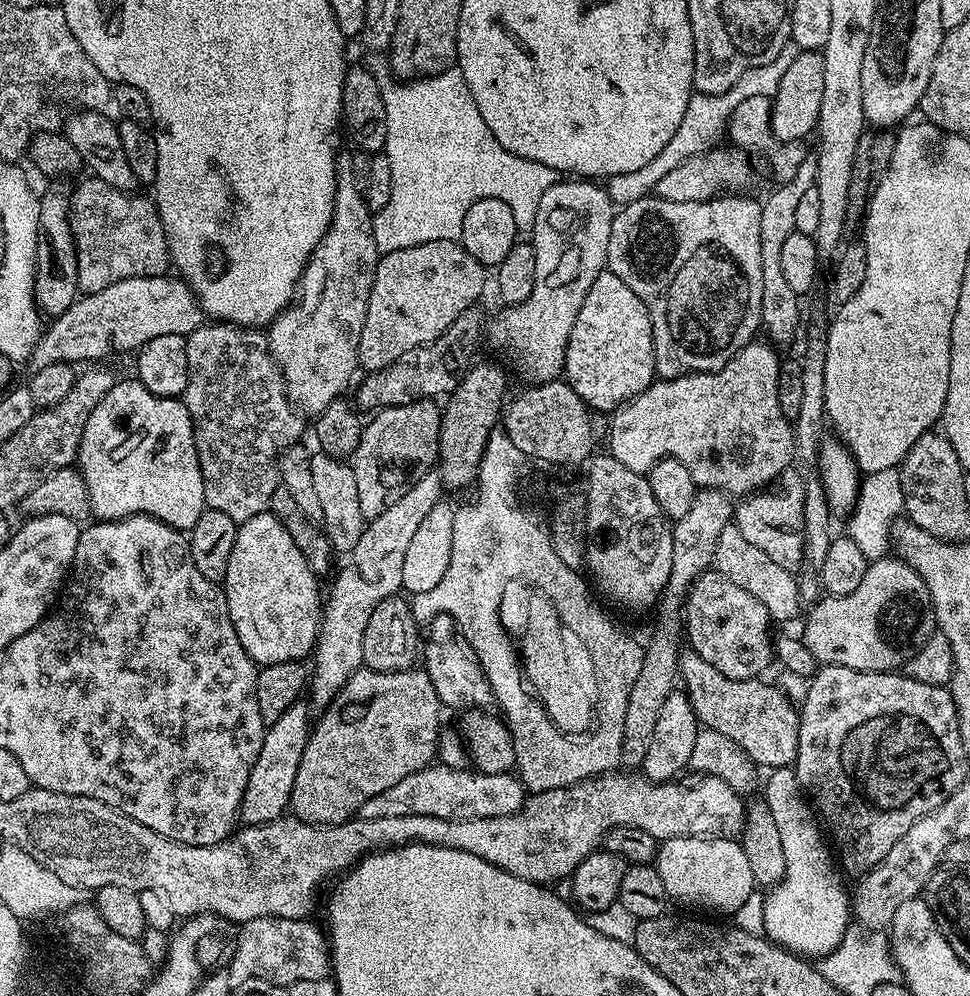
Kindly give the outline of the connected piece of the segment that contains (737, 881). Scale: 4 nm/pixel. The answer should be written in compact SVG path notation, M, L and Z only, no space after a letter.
M670 838L655 849L654 867L662 878L662 886L666 886L669 901L677 900L708 912L735 914L757 887L754 874L750 874L750 862L746 862L744 845L736 838Z

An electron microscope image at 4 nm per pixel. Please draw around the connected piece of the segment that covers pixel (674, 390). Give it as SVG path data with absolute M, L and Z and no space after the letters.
M760 343L746 345L725 368L716 372L692 372L673 380L657 379L642 394L617 408L610 416L607 455L618 458L629 470L645 474L669 456L690 470L697 489L720 488L733 498L743 498L779 481L781 474L793 467L795 434L793 421L786 419L782 406L778 406L781 357L776 356L777 349L771 343Z

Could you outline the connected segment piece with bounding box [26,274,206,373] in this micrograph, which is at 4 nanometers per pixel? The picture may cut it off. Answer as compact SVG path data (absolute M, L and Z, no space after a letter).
M172 274L162 276L135 276L134 278L122 278L110 286L106 286L97 292L81 295L64 313L55 317L52 324L43 329L41 336L34 346L34 350L26 361L29 373L43 370L44 367L61 362L77 362L76 360L88 360L84 362L100 362L103 356L111 352L135 353L150 338L158 338L162 334L178 334L188 337L192 331L205 323L206 317L200 301L192 293L191 288L183 280Z

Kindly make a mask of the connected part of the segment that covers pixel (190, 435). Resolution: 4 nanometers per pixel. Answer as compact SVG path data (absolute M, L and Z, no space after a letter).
M135 378L117 379L106 398L94 406L86 430L82 430L78 467L86 482L88 506L97 521L125 520L127 516L149 516L171 528L191 530L204 513L204 487L192 419L183 399L155 396Z

